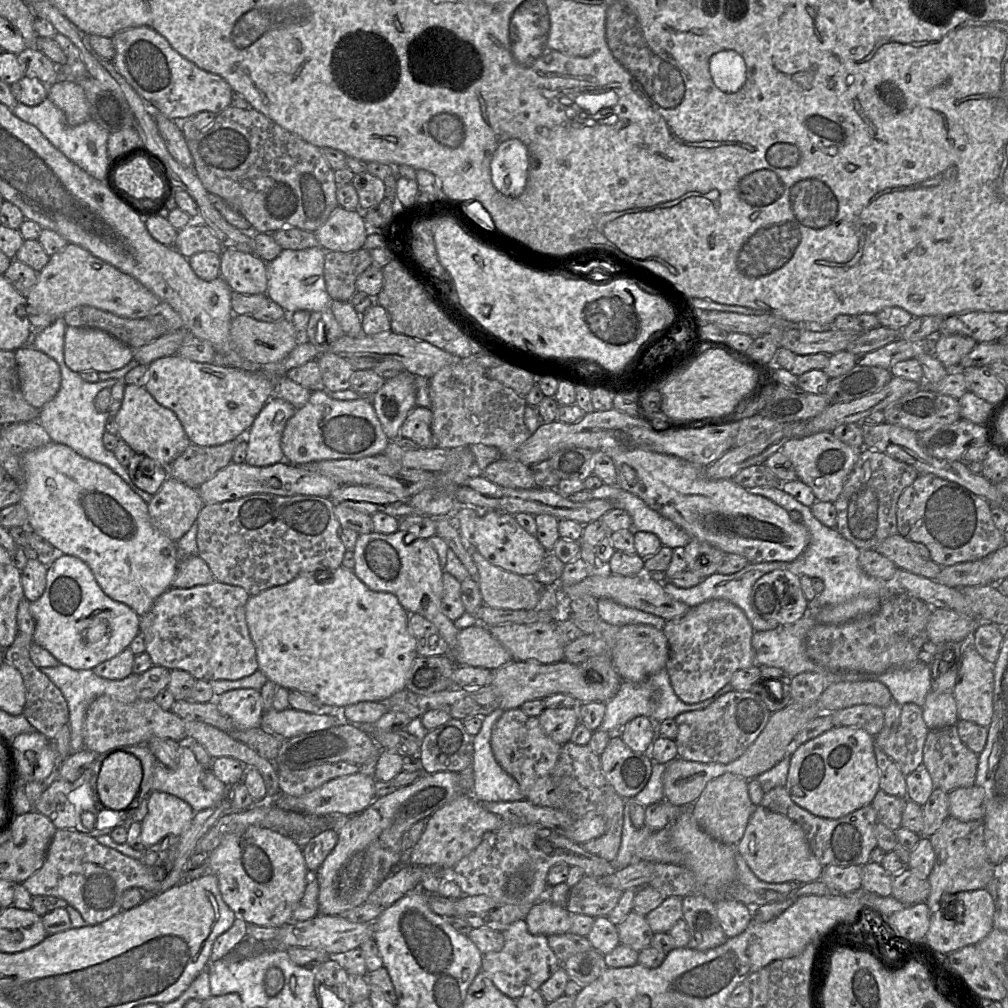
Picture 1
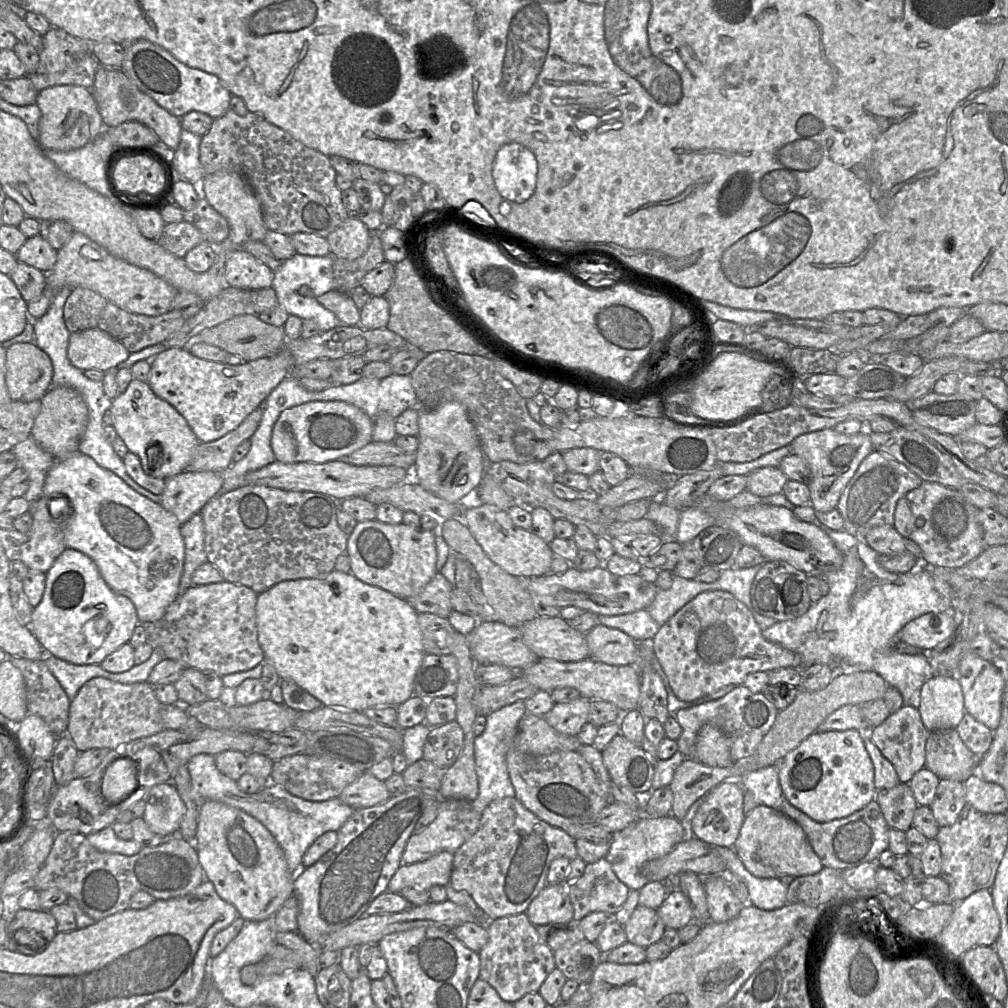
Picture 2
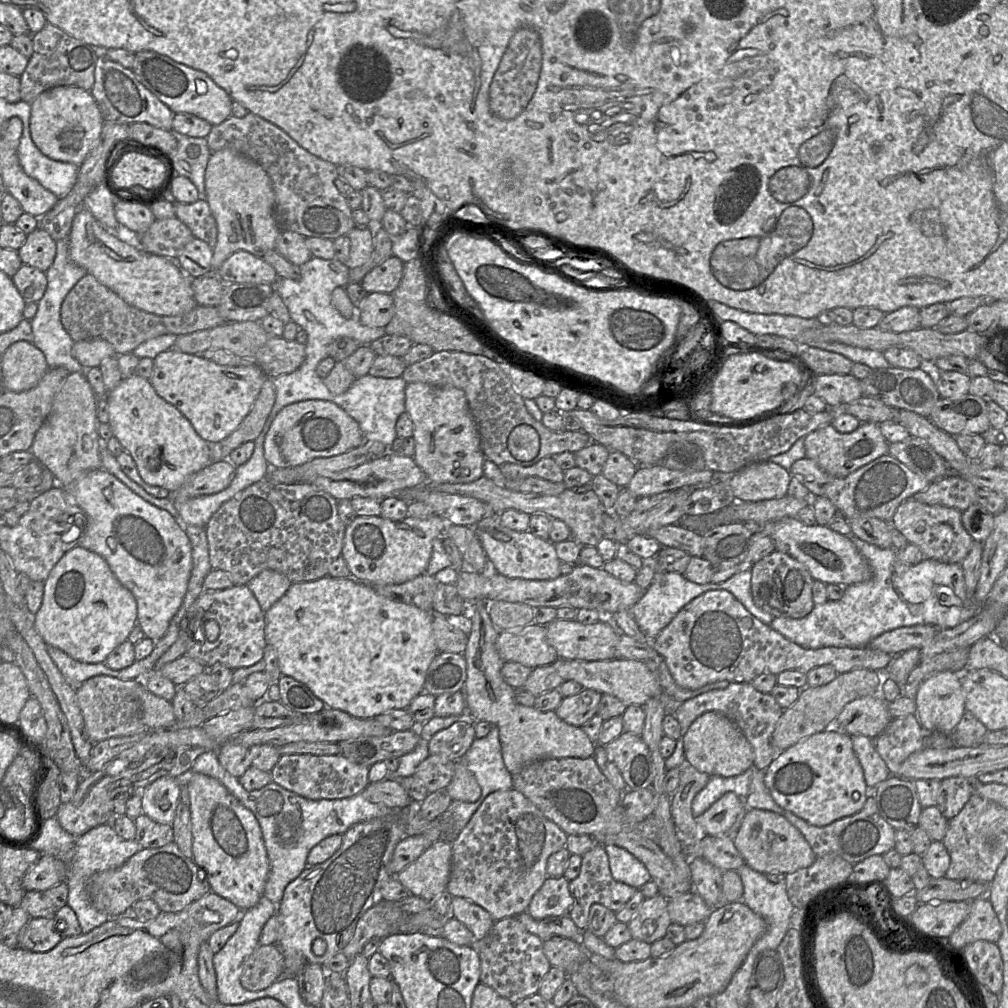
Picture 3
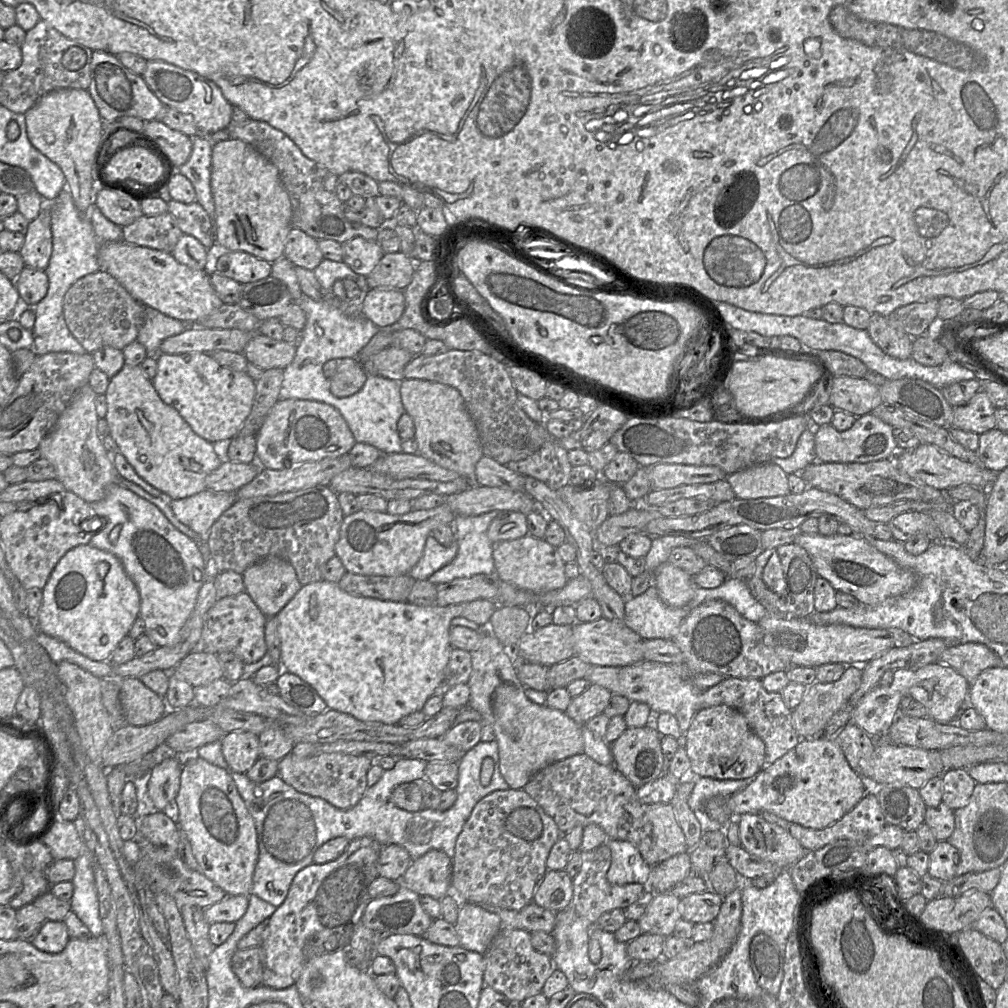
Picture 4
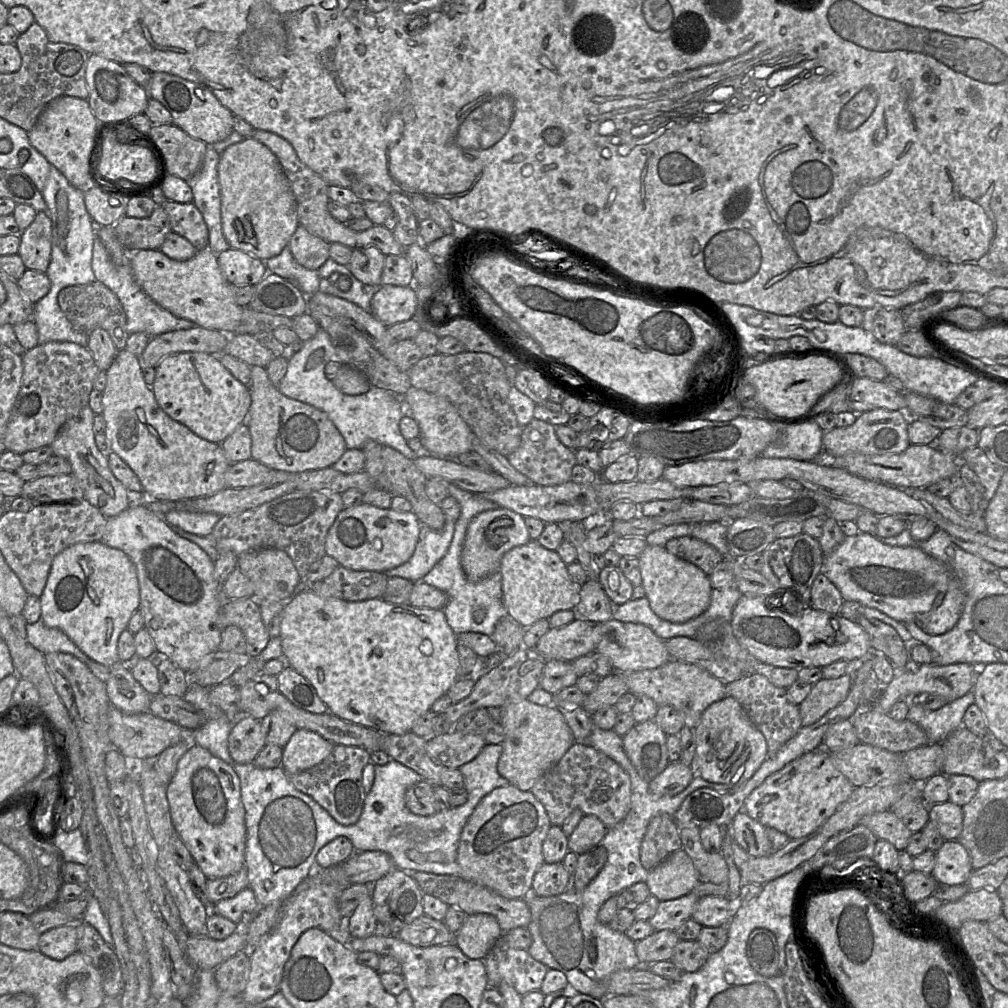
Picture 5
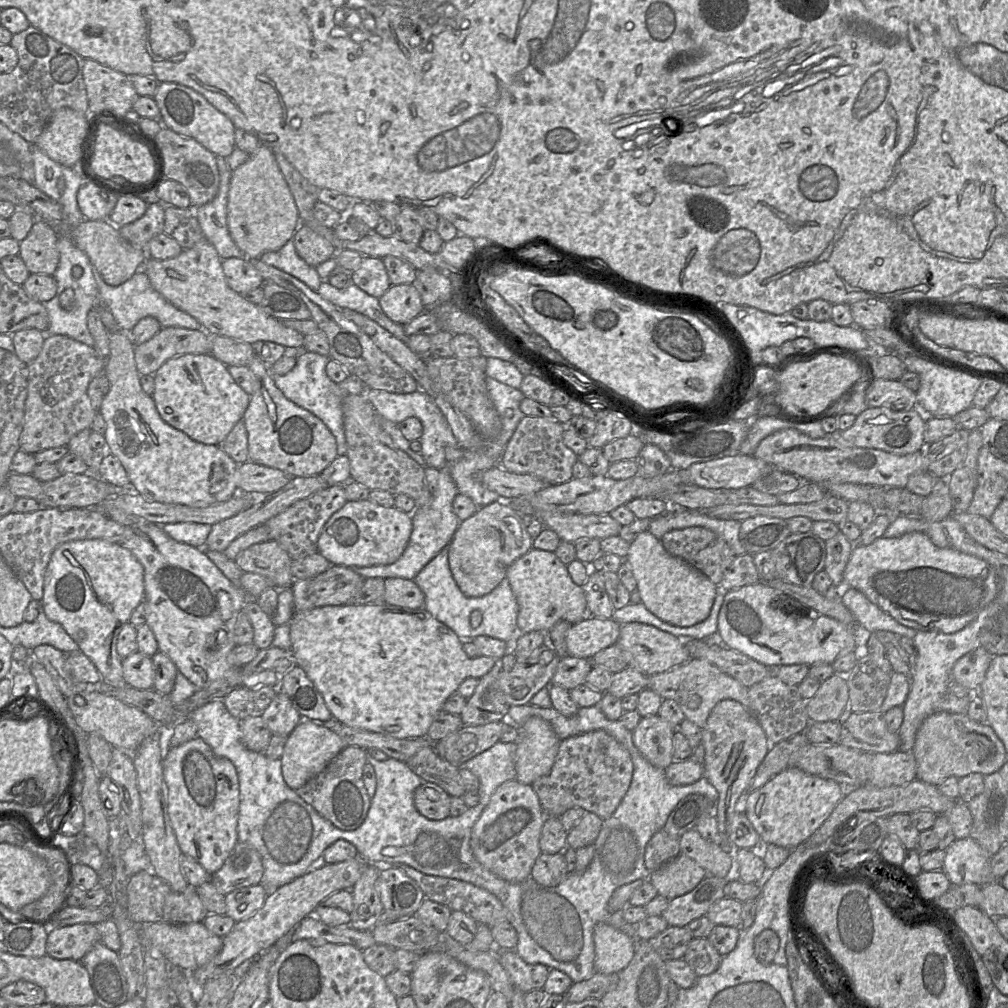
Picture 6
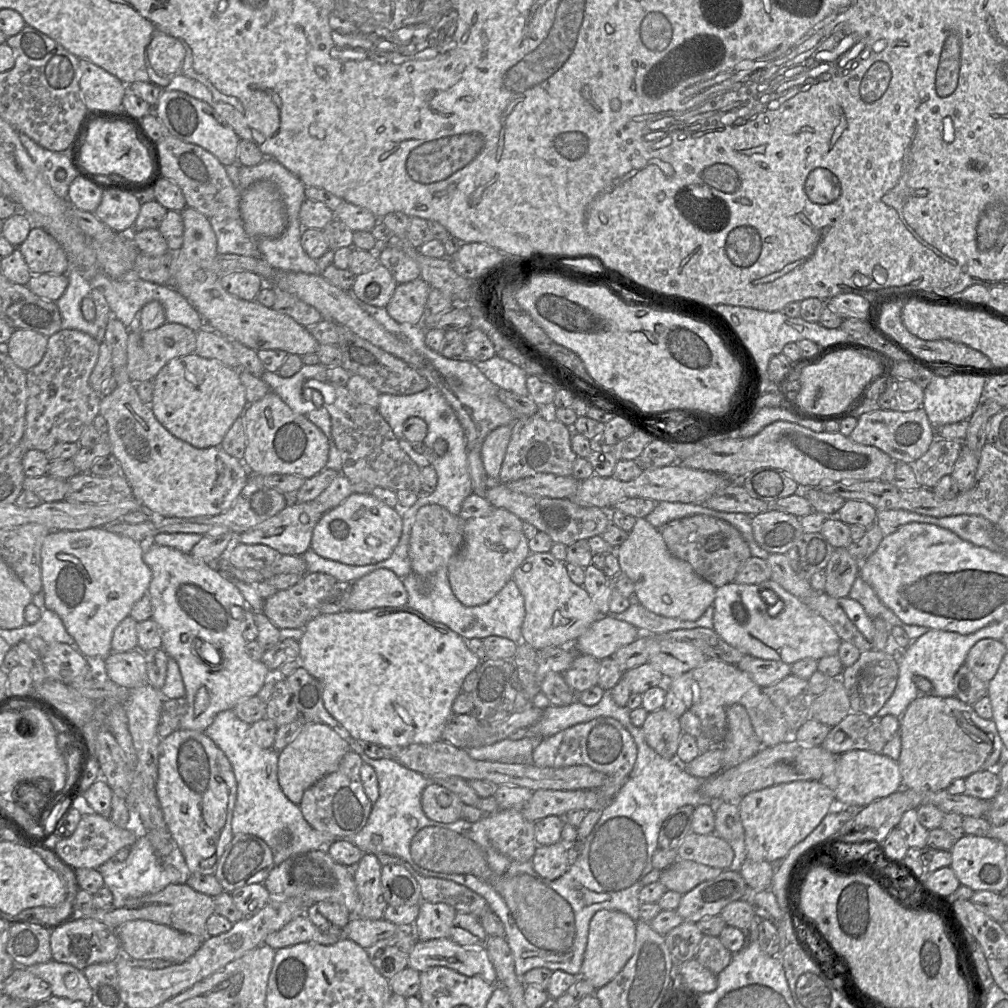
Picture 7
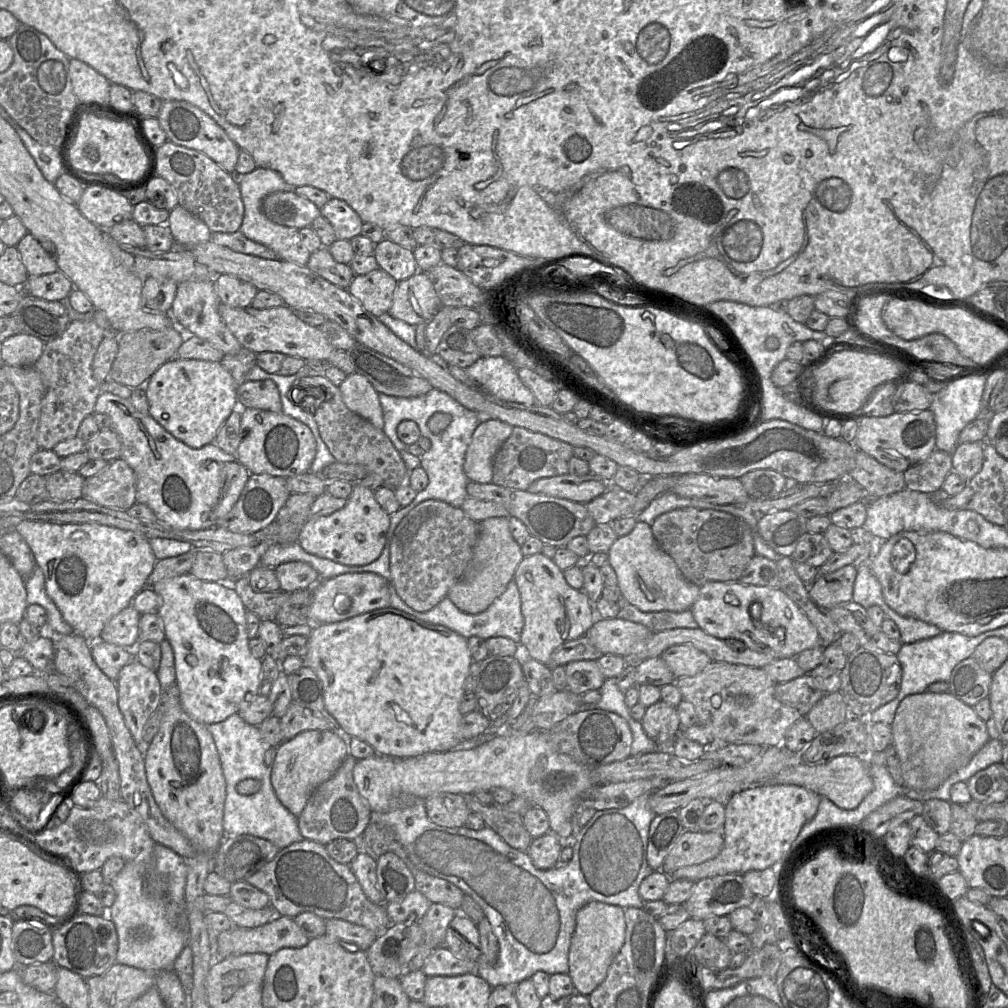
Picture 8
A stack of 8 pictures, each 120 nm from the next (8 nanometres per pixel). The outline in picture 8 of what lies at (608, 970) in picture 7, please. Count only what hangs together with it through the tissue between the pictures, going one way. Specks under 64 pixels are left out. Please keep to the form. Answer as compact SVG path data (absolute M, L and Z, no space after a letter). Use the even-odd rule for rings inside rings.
M592 901L577 912L568 955L568 975L576 992L589 996L604 981L610 964L624 944L625 932L624 909L618 905Z

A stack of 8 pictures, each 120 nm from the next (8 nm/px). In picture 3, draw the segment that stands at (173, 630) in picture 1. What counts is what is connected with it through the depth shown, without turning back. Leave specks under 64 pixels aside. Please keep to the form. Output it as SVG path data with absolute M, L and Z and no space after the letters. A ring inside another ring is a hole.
M234 585L224 590L204 590L188 610L186 618L181 621L181 628L190 630L192 637L197 627L208 620L216 620L219 625L218 638L204 643L192 640L192 646L185 655L199 661L207 668L220 663L232 670L252 666L263 659L267 645L265 612L247 585Z

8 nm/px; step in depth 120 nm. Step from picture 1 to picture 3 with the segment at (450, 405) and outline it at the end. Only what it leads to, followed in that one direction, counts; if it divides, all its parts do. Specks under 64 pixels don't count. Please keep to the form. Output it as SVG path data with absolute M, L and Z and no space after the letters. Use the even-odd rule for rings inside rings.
M458 351L435 352L426 359L408 365L402 377L407 383L423 382L463 390L480 435L485 459L498 466L504 463L531 466L545 457L566 451L575 453L591 442L590 436L582 431L582 425L578 431L553 431L535 420L510 378L497 363L484 356Z

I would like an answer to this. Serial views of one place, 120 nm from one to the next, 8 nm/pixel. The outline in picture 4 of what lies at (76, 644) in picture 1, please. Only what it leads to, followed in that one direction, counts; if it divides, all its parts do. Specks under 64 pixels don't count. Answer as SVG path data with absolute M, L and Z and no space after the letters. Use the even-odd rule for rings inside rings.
M88 544L78 545L59 560L43 588L43 599L35 620L38 631L57 638L94 661L109 661L119 642L139 617L140 594L121 561L112 553Z

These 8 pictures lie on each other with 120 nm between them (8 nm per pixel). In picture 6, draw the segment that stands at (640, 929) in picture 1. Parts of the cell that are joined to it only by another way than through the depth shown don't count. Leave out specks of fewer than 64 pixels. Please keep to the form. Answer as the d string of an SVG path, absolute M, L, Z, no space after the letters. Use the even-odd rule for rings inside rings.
M708 875L690 892L670 900L662 917L669 926L686 927L690 922L705 916L710 907L718 900L725 897L724 887L731 878L719 878Z

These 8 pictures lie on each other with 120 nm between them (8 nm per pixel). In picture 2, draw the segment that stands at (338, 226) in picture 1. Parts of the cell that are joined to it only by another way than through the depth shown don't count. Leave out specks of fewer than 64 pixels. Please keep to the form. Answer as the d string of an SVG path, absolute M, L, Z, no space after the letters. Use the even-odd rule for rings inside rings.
M353 214L327 237L333 257L354 260L368 249L372 232Z

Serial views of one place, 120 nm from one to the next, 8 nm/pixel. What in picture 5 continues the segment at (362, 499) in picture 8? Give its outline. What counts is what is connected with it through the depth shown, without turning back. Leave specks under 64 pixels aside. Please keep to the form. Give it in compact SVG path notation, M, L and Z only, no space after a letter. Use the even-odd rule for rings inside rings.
M362 503L337 515L326 536L325 552L349 570L386 572L411 558L419 531L420 520L412 511L397 512Z

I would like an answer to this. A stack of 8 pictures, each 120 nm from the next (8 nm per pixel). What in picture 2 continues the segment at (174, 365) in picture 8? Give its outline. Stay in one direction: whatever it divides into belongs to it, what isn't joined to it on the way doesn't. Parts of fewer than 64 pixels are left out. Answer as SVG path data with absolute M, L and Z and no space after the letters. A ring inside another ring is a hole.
M167 348L153 357L150 365L147 383L154 394L168 402L182 415L199 443L207 443L235 430L248 415L261 406L272 390L291 374L294 359L288 349L283 348L273 356L231 365L197 358L187 348Z

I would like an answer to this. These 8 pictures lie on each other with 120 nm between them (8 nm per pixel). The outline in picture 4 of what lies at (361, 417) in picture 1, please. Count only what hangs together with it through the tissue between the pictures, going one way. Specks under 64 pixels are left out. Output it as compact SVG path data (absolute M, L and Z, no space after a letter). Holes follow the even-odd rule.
M278 400L255 436L256 463L260 468L281 470L287 467L337 458L349 454L356 444L341 413L333 406L310 400Z

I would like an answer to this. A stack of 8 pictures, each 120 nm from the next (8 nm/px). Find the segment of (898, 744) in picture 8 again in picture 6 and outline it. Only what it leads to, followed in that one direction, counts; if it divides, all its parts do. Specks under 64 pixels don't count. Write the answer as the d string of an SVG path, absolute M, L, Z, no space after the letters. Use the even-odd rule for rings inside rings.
M938 712L928 716L917 730L912 752L917 763L917 779L935 786L950 776L989 775L1007 761L1005 746L993 728L988 723L974 721L966 712Z

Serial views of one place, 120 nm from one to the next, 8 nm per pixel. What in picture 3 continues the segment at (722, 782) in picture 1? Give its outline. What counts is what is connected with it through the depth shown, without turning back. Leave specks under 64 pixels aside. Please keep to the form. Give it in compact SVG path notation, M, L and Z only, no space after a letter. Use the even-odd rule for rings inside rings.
M728 792L696 818L697 825L704 835L732 836L732 827L743 806L739 796Z

